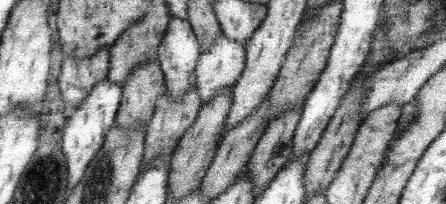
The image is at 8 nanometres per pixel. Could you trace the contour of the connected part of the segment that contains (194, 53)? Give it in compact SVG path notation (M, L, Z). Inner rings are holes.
M172 19L160 44L158 61L165 74L167 94L180 98L191 87L192 73L202 52L189 20Z

